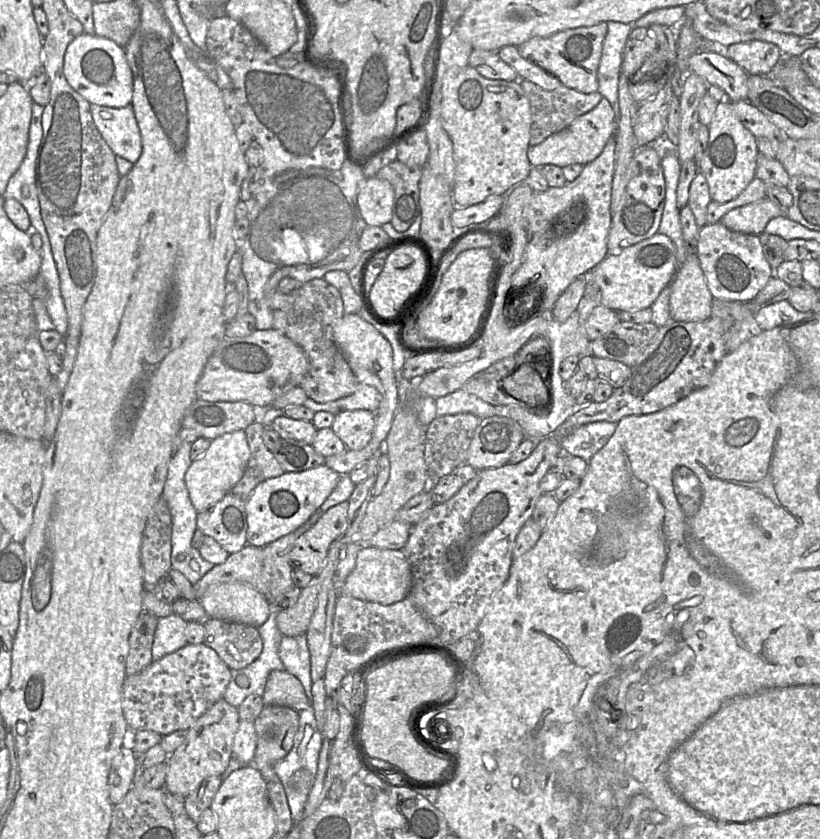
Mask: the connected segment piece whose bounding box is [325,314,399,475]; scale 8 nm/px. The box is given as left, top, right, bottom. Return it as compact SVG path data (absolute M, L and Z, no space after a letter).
M344 314L333 328L333 339L348 362L358 383L376 388L381 394L381 401L375 412L375 426L370 442L361 450L346 449L341 454L325 458L325 465L340 475L349 474L354 468L365 464L369 459L384 452L384 442L390 431L393 418L399 409L399 373L393 369L393 351L388 340L369 322L358 314Z

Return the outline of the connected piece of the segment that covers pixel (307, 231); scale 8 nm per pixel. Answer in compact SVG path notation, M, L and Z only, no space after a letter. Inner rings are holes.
M347 159L339 170L320 167L290 169L278 174L269 189L248 200L250 224L244 240L239 242L242 253L242 274L248 285L248 312L256 320L257 330L273 328L272 309L268 304L269 294L278 290L282 278L290 277L300 283L306 283L333 270L351 271L363 256L360 249L361 236L368 226L359 205L358 193L365 179L365 163Z

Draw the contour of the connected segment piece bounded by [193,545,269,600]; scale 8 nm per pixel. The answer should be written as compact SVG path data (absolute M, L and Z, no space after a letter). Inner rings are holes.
M246 545L230 554L225 562L215 565L194 585L196 600L213 585L221 583L244 583L255 588L267 600L269 574L265 572L263 547Z

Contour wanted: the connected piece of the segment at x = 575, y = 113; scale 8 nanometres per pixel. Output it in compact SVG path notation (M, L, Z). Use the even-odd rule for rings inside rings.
M518 75L516 81L519 82L530 102L530 146L536 146L542 143L552 134L555 134L565 129L577 117L595 108L603 98L603 96L598 91L589 94L584 94L574 89L570 89L564 85L560 85L555 90L547 91L528 80L519 79Z

